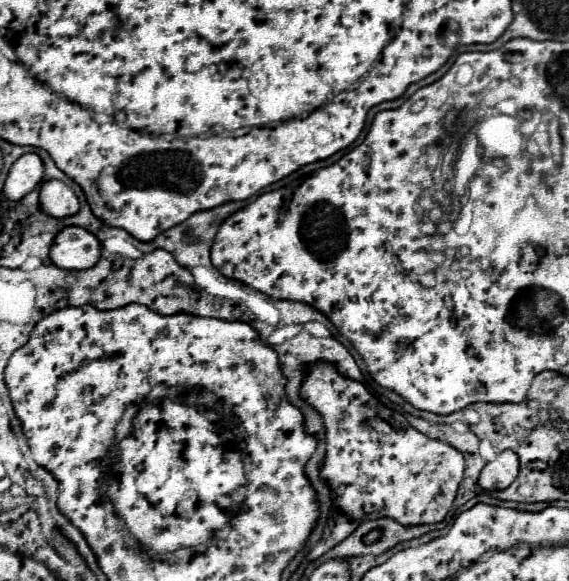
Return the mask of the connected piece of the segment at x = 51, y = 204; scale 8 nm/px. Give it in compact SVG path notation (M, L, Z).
M44 181L40 187L40 201L44 205L44 211L58 219L76 215L80 209L76 193L62 181Z

